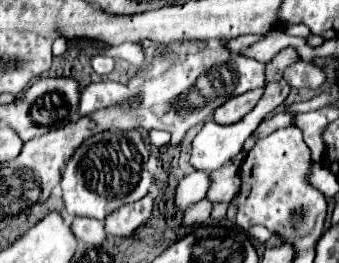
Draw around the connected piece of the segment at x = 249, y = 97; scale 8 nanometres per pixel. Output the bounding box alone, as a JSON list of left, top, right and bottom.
[215,86,265,124]

